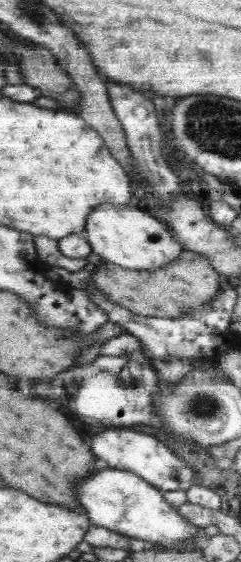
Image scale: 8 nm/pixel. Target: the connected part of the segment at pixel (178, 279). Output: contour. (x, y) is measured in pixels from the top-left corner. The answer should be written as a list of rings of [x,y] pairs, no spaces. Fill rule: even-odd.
[[[183,251],[178,260],[164,265],[163,268],[149,271],[125,269],[103,259],[91,274],[91,286],[94,286],[93,290],[105,294],[112,302],[134,314],[178,318],[206,308],[224,285],[220,274],[209,264],[208,257],[192,251]]]

